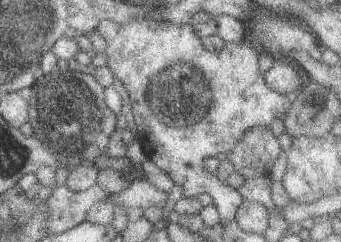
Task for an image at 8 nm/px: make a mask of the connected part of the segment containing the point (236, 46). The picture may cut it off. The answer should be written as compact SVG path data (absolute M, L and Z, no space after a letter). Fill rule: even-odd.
M132 18L124 24L102 20L95 32L106 44L105 68L110 70L126 90L136 125L136 139L140 142L146 159L164 171L174 185L180 186L182 196L194 198L206 193L212 199L221 225L233 220L236 208L243 199L236 189L219 182L216 176L207 172L203 160L218 153L228 154L244 131L258 126L269 127L276 117L284 119L290 106L290 98L268 88L263 81L263 72L257 65L259 51L248 38L237 43L224 43L217 51L205 50L192 25L171 24L148 18Z

